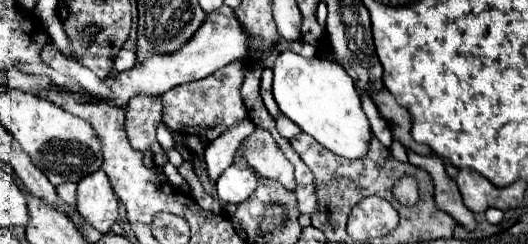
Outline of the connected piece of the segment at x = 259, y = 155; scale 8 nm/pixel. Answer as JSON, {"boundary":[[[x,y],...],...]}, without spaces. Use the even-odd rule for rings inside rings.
{"boundary":[[[256,128],[252,136],[248,136],[244,142],[240,142],[240,148],[244,150],[244,160],[252,170],[256,170],[260,176],[270,180],[280,180],[284,188],[294,188],[294,166],[286,160],[286,156],[280,152],[278,144],[270,136],[270,132],[264,132],[262,128]],[[264,142],[262,146],[258,146]]]}

